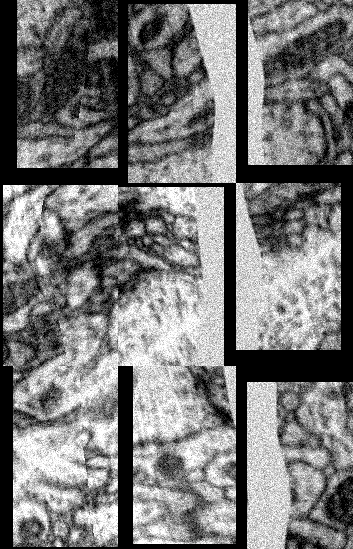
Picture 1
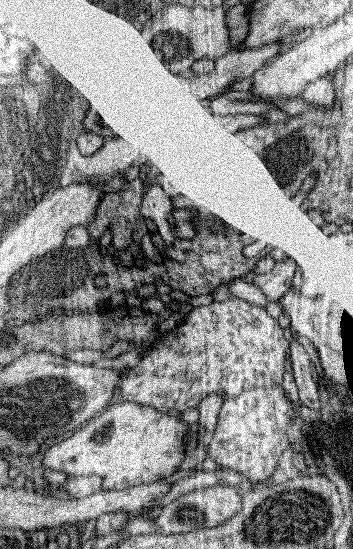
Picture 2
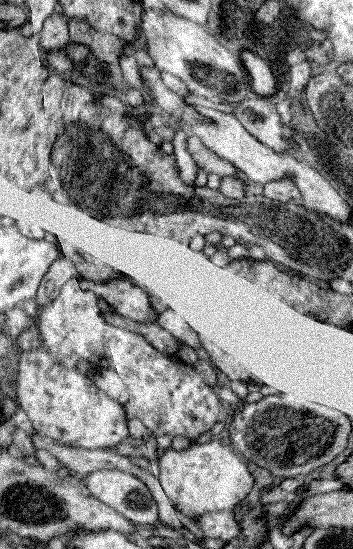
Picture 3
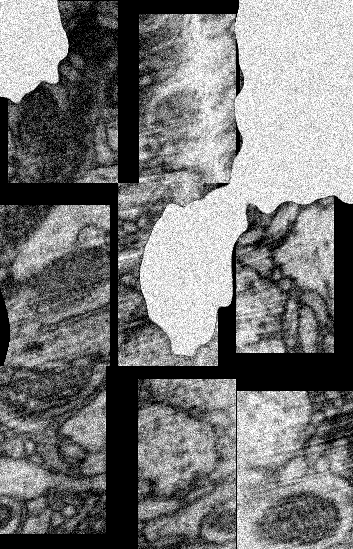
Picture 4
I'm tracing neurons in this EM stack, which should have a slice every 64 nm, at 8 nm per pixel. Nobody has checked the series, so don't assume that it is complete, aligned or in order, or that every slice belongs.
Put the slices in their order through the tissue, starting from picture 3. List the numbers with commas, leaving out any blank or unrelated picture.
3, 4, 2, 1

